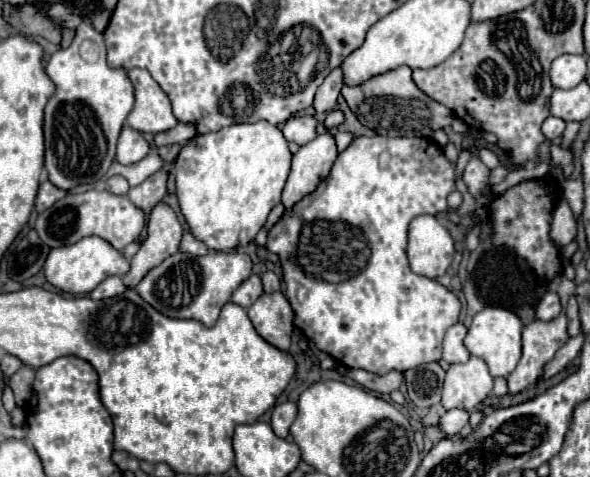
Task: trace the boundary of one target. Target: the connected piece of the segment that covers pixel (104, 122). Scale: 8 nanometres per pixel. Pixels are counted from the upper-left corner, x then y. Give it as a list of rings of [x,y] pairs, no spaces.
[[[85,22],[79,24],[71,46],[51,56],[47,74],[57,86],[45,106],[45,168],[49,180],[63,190],[97,182],[115,160],[119,132],[135,104],[133,84],[125,68],[107,66],[103,34]]]

